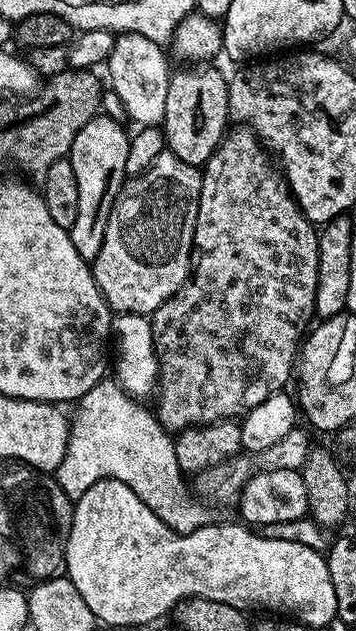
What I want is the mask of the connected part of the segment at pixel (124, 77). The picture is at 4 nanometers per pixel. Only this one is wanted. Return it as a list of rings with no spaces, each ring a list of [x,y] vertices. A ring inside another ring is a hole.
[[[120,32],[115,37],[113,50],[105,61],[107,76],[111,79],[109,88],[120,99],[126,119],[131,119],[135,126],[153,128],[163,123],[165,94],[169,94],[169,82],[173,75],[173,68],[167,65],[167,60],[169,56],[164,45],[149,42],[145,34]]]

